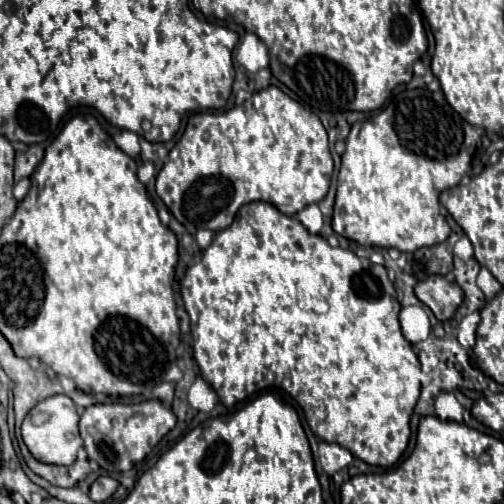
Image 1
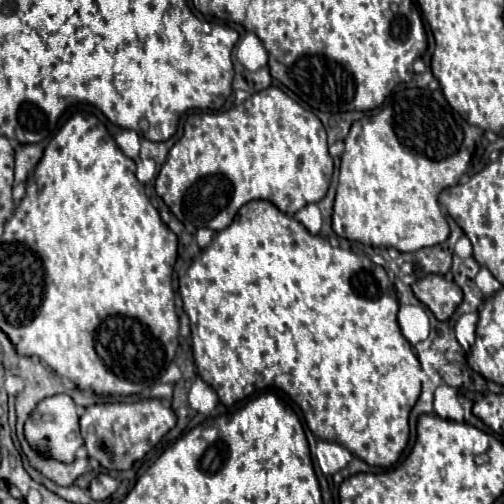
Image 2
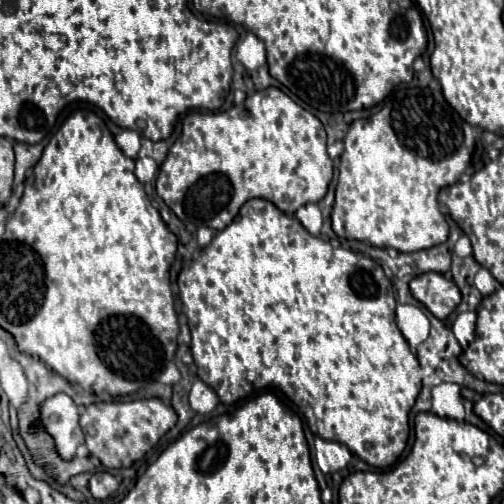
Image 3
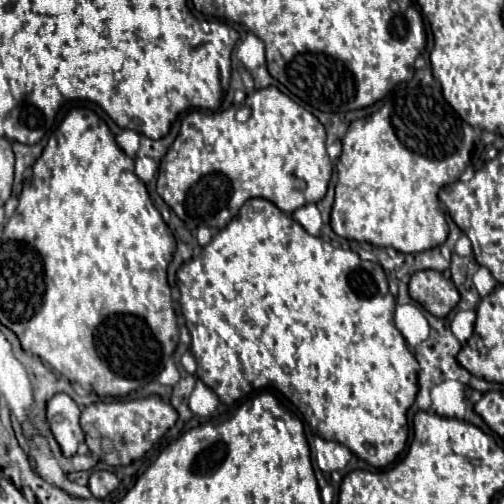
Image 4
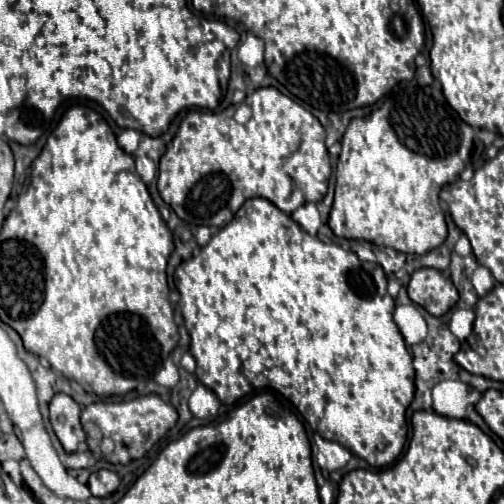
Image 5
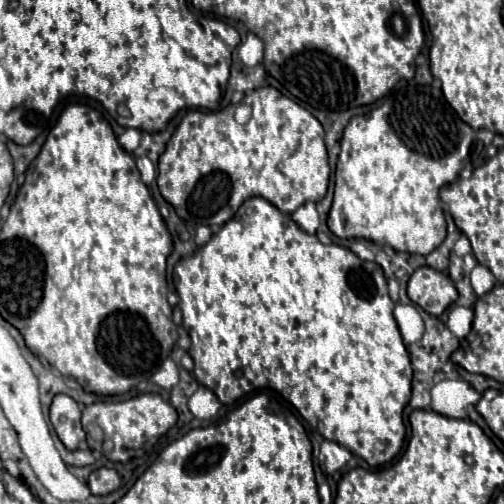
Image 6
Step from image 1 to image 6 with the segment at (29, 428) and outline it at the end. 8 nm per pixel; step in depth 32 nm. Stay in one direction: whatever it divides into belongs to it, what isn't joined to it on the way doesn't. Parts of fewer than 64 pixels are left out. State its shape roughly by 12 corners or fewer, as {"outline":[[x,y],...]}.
{"outline":[[66,394],[50,404],[50,422],[68,450],[84,438],[80,406]]}

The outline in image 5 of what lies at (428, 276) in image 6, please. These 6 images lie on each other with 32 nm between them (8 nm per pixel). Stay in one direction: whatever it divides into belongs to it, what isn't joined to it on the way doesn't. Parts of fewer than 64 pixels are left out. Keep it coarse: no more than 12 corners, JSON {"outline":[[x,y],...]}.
{"outline":[[432,268],[412,274],[408,296],[432,316],[458,302],[452,280]]}

